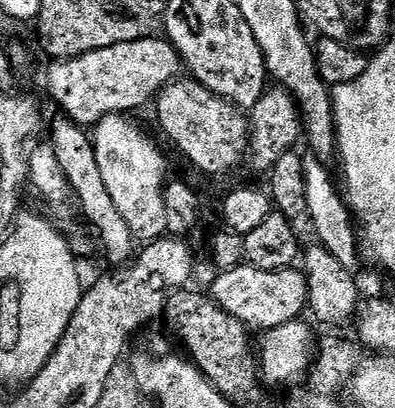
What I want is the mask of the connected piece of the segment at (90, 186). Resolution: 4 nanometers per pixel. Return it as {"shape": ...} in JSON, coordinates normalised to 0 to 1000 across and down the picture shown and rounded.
{"shape":[[[149,284],[129,309],[124,355],[134,363],[154,422],[165,422],[165,441],[175,441],[187,488],[195,495],[200,490],[200,505],[210,512],[223,549],[251,571],[263,627],[284,642],[284,654],[309,657],[324,650],[347,620],[347,586],[327,549],[316,549],[316,529],[296,520],[296,500],[286,500],[276,468],[266,461],[266,441],[256,441],[256,409],[246,404],[241,363],[223,321],[177,289]]]}

